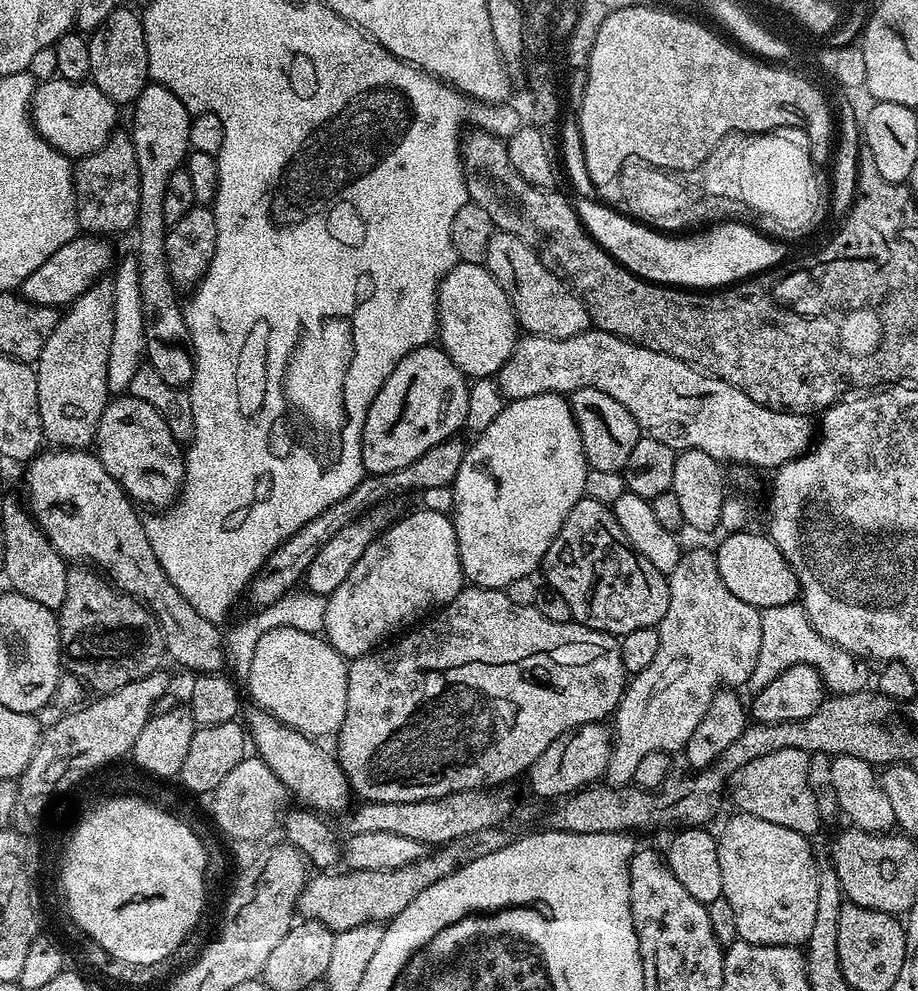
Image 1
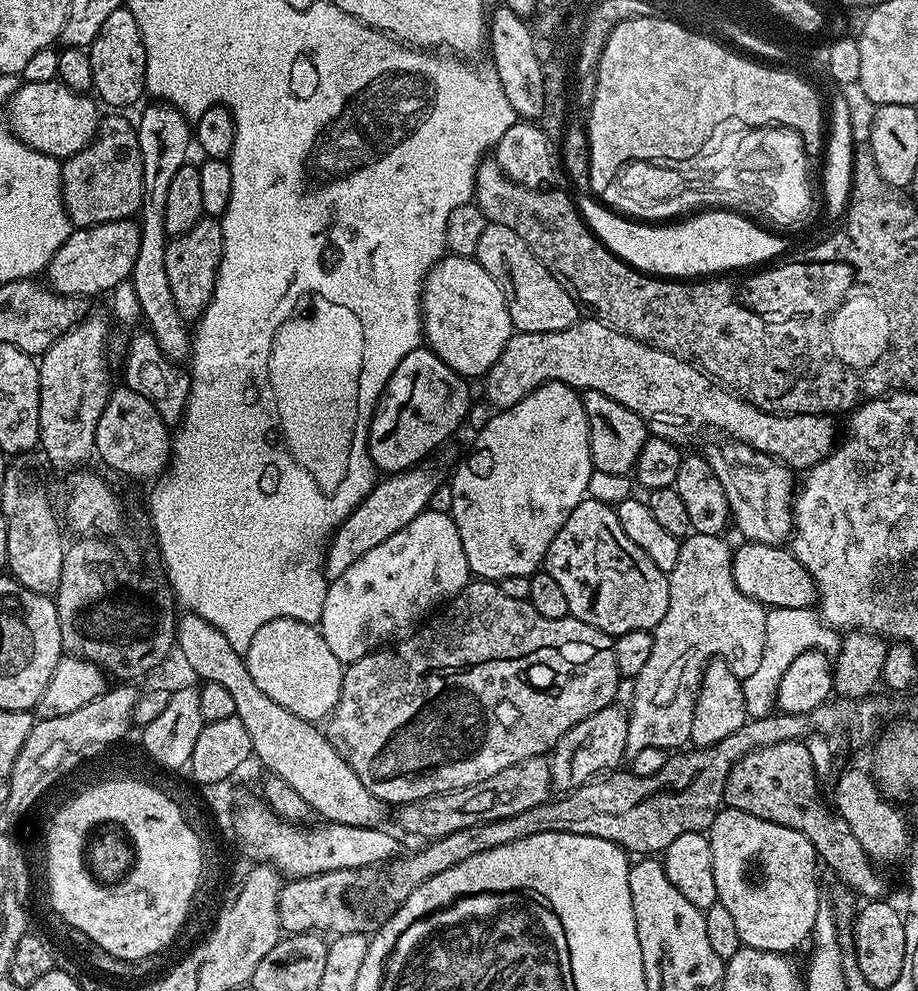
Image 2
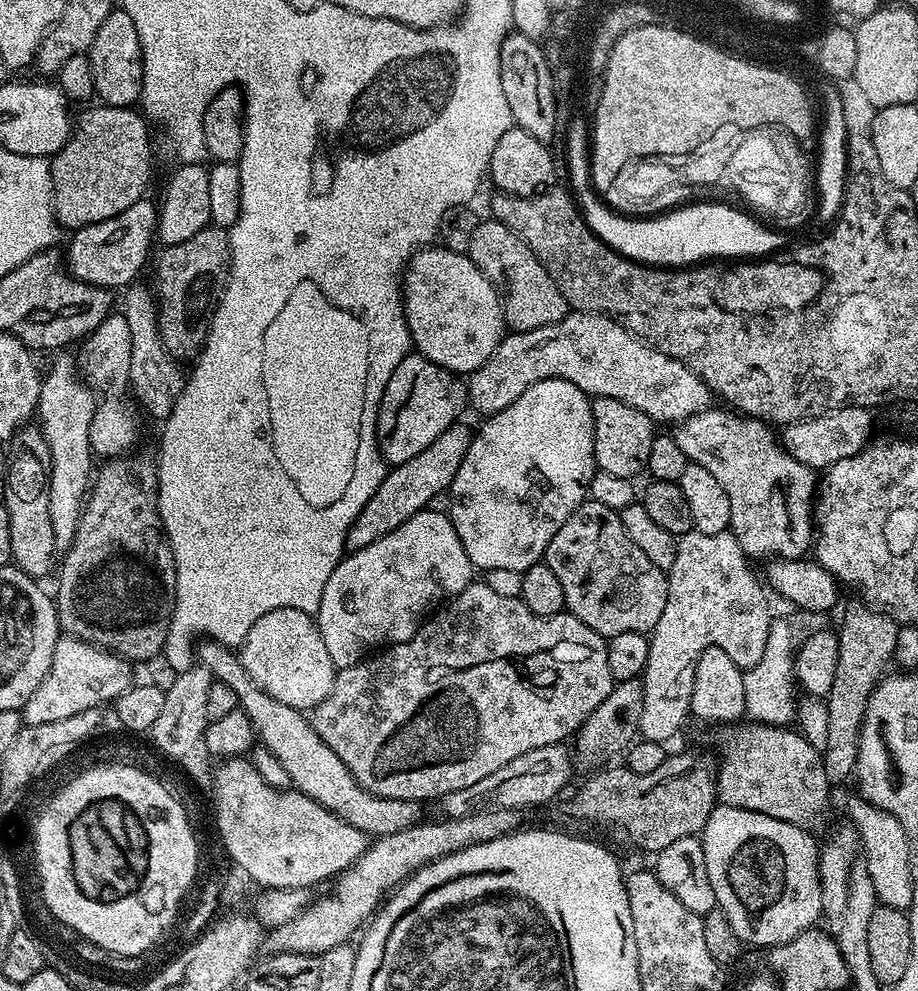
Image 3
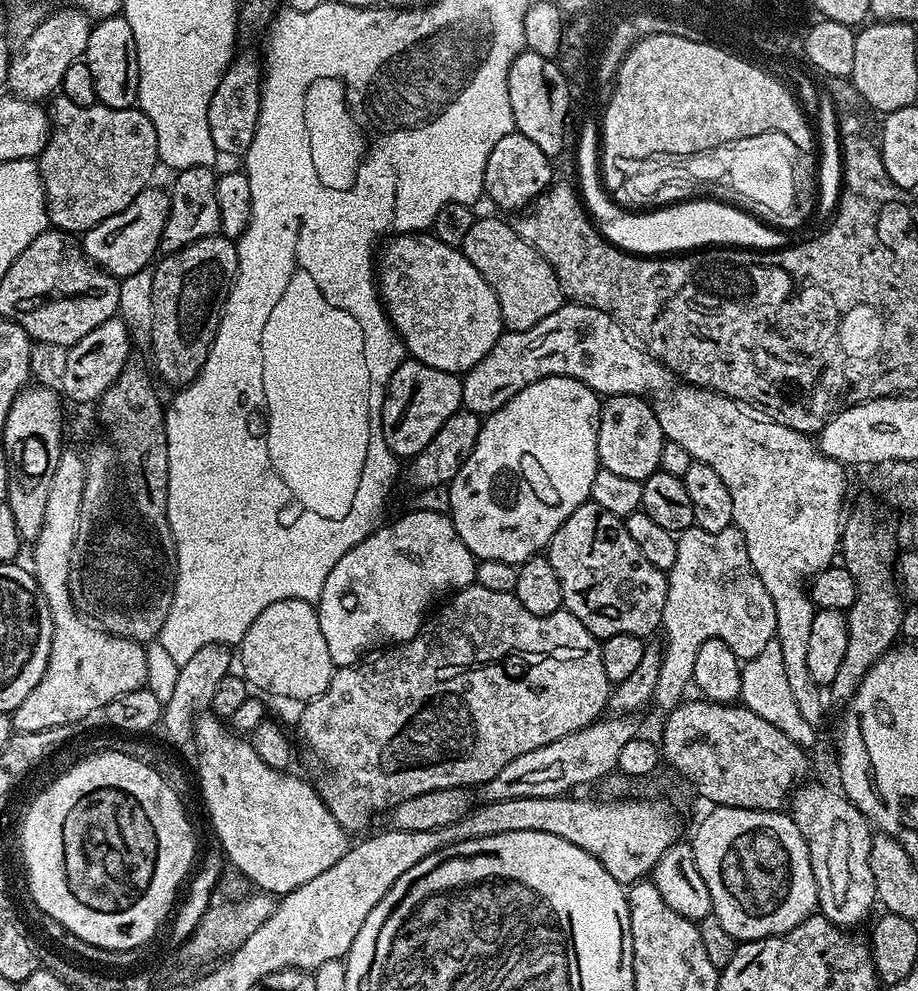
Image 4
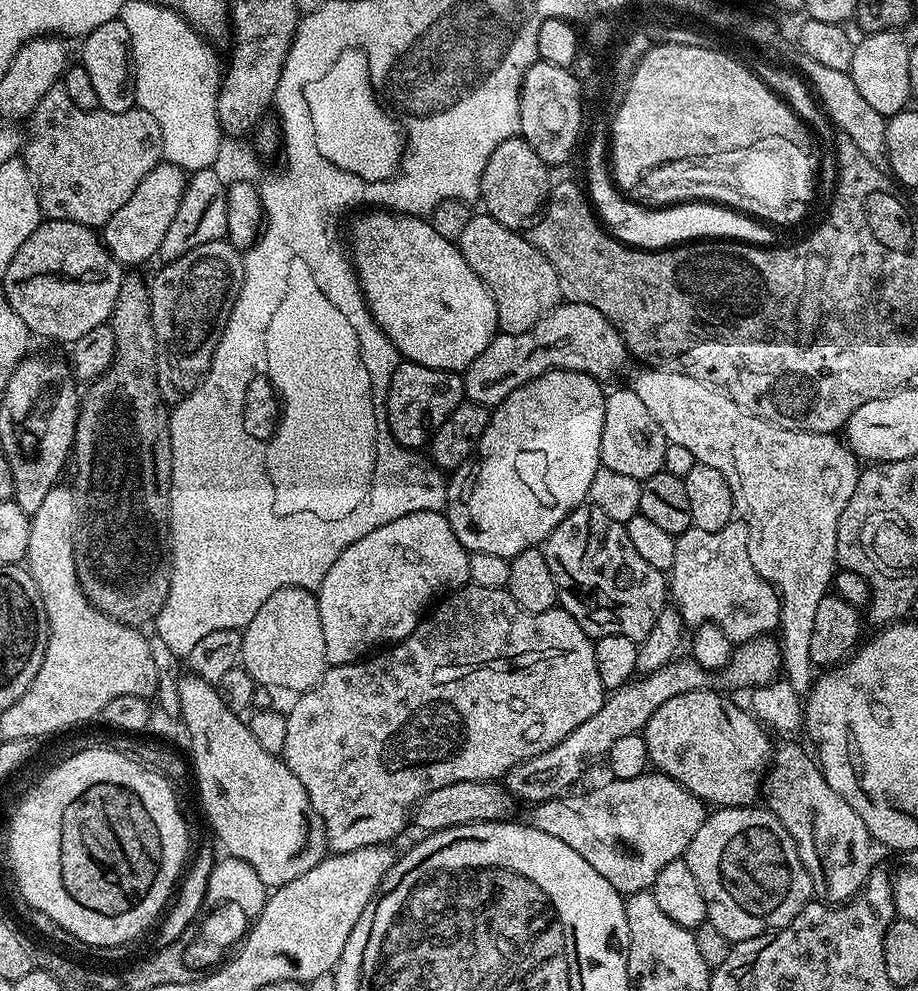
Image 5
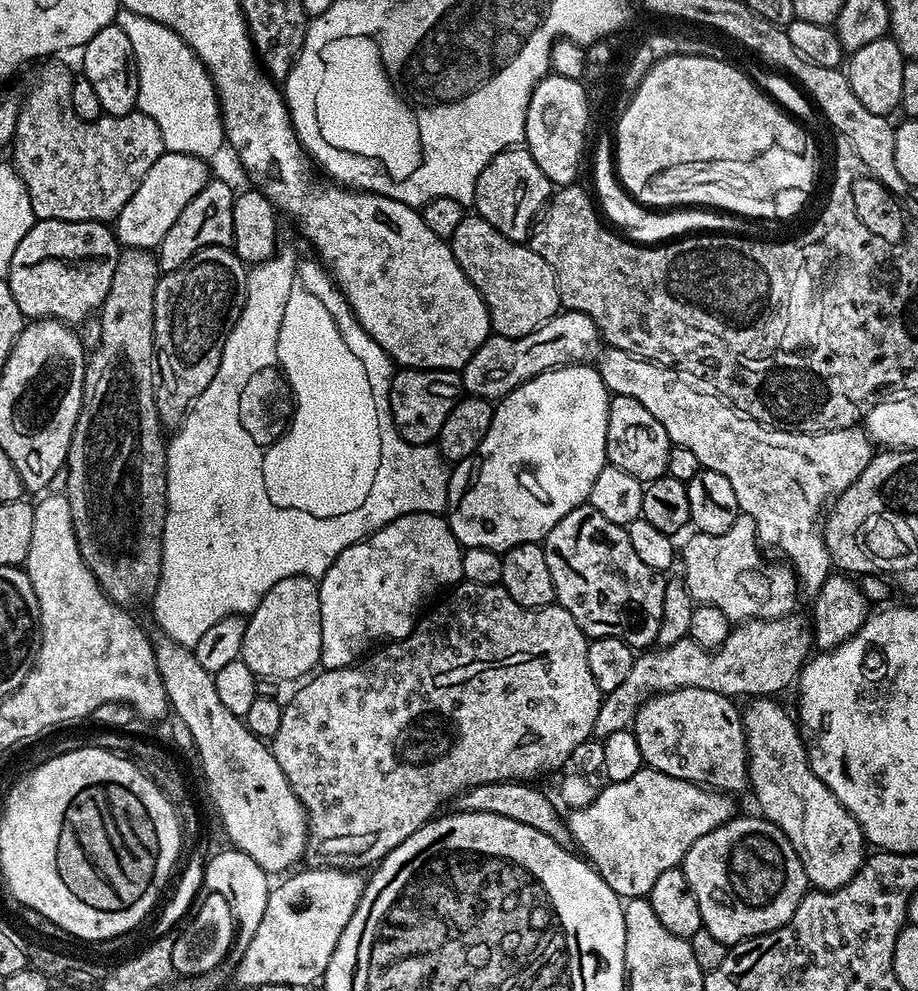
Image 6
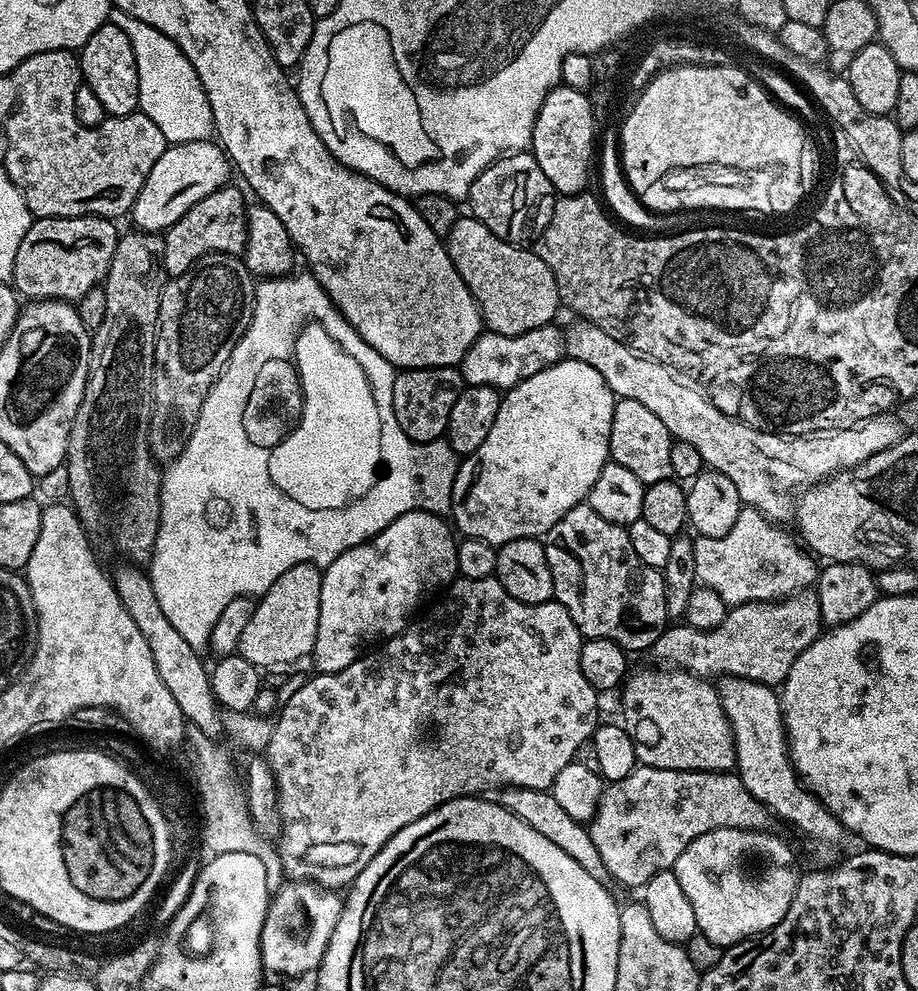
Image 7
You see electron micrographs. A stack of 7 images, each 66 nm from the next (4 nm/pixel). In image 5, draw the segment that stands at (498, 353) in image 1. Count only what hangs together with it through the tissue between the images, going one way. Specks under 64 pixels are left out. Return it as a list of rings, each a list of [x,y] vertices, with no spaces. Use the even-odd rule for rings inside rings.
[[[368,210],[360,215],[364,214],[365,216],[358,217],[352,224],[350,259],[353,268],[356,270],[356,277],[360,279],[360,289],[364,291],[364,301],[368,304],[370,314],[375,318],[377,326],[384,331],[386,338],[390,338],[390,342],[396,348],[397,353],[407,363],[430,366],[434,370],[463,373],[464,369],[470,366],[470,362],[474,362],[474,358],[478,358],[478,354],[482,354],[482,350],[486,350],[486,346],[490,346],[490,342],[498,334],[500,326],[498,306],[494,306],[494,298],[490,294],[490,290],[486,290],[486,286],[480,281],[478,274],[474,274],[474,270],[470,270],[466,258],[462,258],[459,247],[453,241],[442,238],[442,234],[438,234],[438,230],[434,230],[434,226],[427,219],[418,216],[406,216],[402,212],[391,210]]]

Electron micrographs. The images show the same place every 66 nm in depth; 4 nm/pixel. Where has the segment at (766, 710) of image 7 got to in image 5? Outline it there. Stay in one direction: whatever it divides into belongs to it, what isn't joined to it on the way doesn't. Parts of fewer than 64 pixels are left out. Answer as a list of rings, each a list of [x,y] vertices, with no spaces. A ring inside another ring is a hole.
[[[784,744],[781,748],[779,745],[763,781],[762,792],[765,797],[768,795],[768,811],[786,826],[790,838],[794,838],[802,866],[806,866],[812,879],[813,893],[823,903],[839,906],[851,900],[872,875],[874,841],[854,806],[826,782],[810,752],[809,756],[800,744]]]

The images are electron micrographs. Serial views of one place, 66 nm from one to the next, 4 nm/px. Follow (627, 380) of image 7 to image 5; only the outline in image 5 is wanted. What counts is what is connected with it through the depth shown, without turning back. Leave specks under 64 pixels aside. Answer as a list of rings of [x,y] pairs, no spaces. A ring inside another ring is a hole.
[[[640,366],[633,374],[630,386],[638,394],[654,422],[662,426],[662,434],[669,444],[686,446],[698,464],[712,466],[726,480],[733,498],[735,515],[748,528],[748,549],[754,570],[762,574],[780,595],[780,627],[778,641],[783,654],[781,669],[794,692],[807,697],[815,683],[816,670],[810,658],[810,634],[814,634],[814,617],[818,602],[829,595],[838,571],[836,562],[836,539],[838,518],[846,510],[846,502],[858,486],[862,464],[848,449],[847,443],[836,441],[837,437],[822,432],[799,432],[783,428],[755,416],[746,408],[740,408],[725,392],[690,378],[681,372],[667,372],[664,368]]]

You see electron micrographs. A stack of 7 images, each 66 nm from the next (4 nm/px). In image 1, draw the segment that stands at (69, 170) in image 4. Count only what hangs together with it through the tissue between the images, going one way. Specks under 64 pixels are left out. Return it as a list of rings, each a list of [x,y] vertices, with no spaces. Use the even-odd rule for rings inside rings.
[[[113,134],[98,150],[89,156],[79,157],[75,161],[72,180],[76,184],[76,194],[74,197],[74,207],[76,209],[77,225],[88,234],[108,234],[104,232],[124,232],[135,229],[136,219],[140,213],[140,195],[138,194],[138,158],[134,154],[134,142],[131,135]]]

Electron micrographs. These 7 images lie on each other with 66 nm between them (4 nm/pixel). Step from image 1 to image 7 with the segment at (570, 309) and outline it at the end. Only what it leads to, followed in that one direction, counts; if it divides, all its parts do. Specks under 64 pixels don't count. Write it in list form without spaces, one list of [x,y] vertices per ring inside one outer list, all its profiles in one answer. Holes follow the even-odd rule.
[[[471,214],[461,215],[454,222],[446,243],[450,262],[454,262],[454,270],[458,270],[462,282],[466,282],[470,294],[476,299],[487,331],[517,336],[557,319],[556,311],[562,308],[558,282],[550,266],[542,262],[539,251],[506,242],[498,238],[498,234],[490,234],[490,230]]]

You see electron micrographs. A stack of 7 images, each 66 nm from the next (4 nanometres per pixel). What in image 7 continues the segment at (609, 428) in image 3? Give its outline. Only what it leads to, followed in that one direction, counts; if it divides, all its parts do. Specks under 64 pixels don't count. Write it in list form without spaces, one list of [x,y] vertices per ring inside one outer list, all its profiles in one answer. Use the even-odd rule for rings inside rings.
[[[617,399],[614,406],[614,418],[610,422],[610,442],[608,455],[611,463],[626,466],[634,478],[641,480],[645,486],[654,482],[662,482],[672,476],[670,466],[670,446],[673,438],[662,426],[651,410],[646,410],[642,402]]]

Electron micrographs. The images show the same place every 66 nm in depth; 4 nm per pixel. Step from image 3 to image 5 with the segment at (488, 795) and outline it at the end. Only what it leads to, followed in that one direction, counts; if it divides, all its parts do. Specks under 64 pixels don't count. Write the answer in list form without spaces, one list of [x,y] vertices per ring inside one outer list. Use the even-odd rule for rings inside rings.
[[[680,658],[623,684],[605,699],[604,705],[598,710],[598,714],[594,714],[594,718],[586,718],[586,722],[582,722],[578,730],[562,738],[562,742],[511,768],[502,778],[504,787],[513,796],[521,801],[528,800],[527,802],[552,800],[556,796],[565,795],[571,789],[568,787],[587,770],[588,763],[591,760],[603,761],[610,748],[614,746],[614,742],[618,742],[618,738],[626,738],[626,734],[635,732],[643,733],[654,710],[658,710],[662,702],[670,702],[670,698],[678,694],[707,689],[708,679],[710,679],[708,669],[703,668],[691,658],[685,658],[685,660]]]

